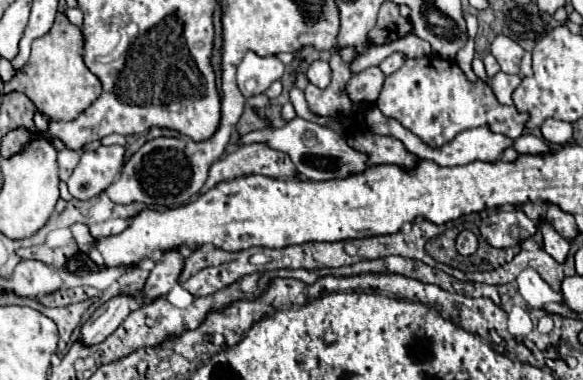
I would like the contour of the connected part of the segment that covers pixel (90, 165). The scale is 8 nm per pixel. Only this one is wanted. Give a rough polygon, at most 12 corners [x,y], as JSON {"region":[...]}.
{"region":[[125,150],[81,154],[67,180],[75,200],[99,196],[119,174]]}

